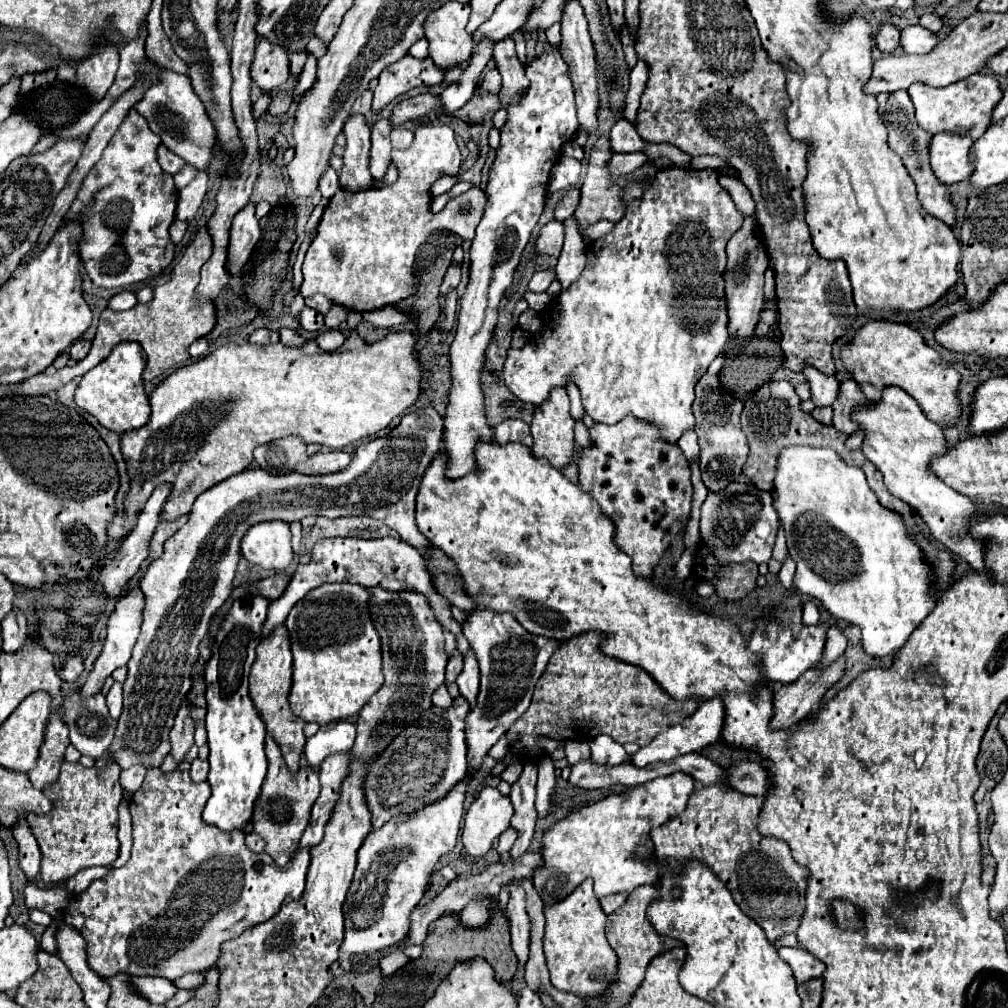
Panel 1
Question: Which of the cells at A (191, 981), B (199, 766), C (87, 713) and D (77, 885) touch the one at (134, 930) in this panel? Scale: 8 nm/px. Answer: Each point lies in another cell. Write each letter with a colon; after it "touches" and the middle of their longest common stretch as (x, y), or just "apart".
A: touches (189, 972)
B: touches (194, 780)
C: apart
D: touches (92, 882)

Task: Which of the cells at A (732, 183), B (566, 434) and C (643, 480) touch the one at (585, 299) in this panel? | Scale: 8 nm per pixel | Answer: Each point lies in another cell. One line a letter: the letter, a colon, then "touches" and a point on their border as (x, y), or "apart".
A: touches (730, 195)
B: touches (548, 394)
C: touches (639, 419)

